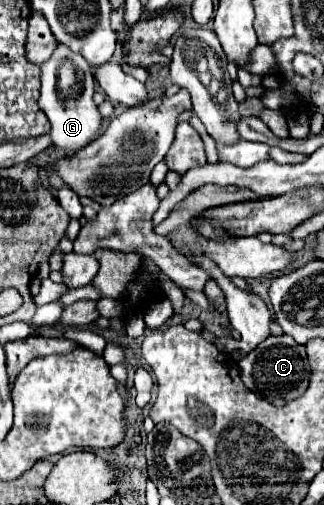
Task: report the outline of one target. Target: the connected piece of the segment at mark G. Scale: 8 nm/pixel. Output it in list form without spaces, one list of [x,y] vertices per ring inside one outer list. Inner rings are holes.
[[[58,44],[52,58],[42,64],[42,92],[40,92],[40,98],[38,98],[38,106],[42,108],[42,112],[50,120],[52,146],[56,150],[64,152],[66,158],[72,158],[78,150],[88,146],[90,140],[98,138],[98,134],[100,134],[102,114],[98,112],[98,106],[92,100],[92,94],[94,94],[94,76],[90,74],[88,62],[80,54],[74,54],[66,46]],[[62,64],[72,64],[72,68],[76,72],[76,86],[72,86],[74,88],[72,94],[64,94],[64,96],[60,94],[60,88],[58,88],[58,76],[60,76]]]

